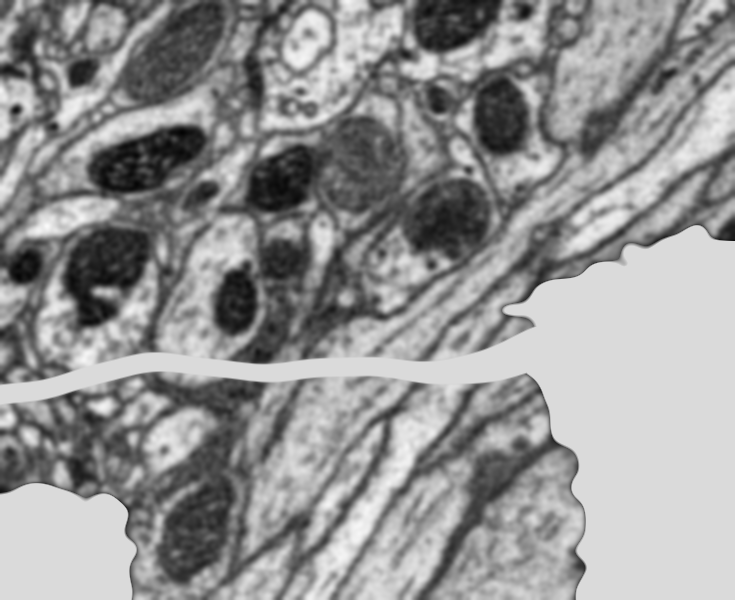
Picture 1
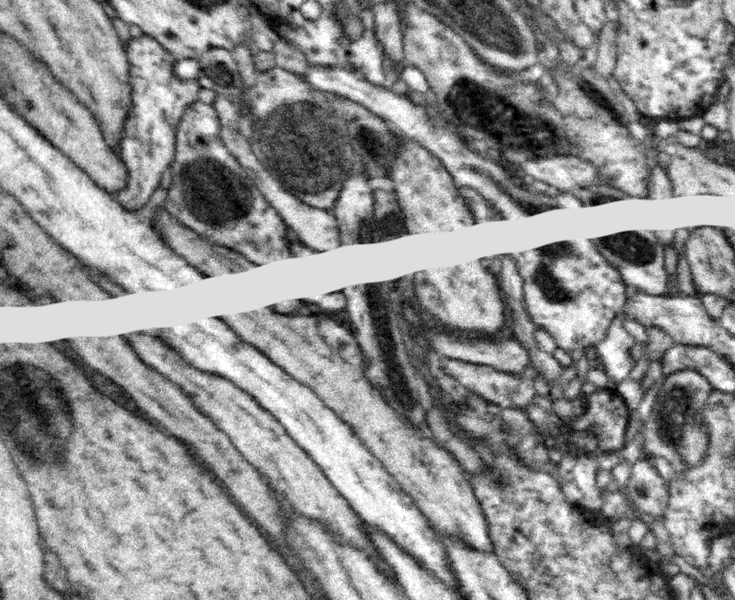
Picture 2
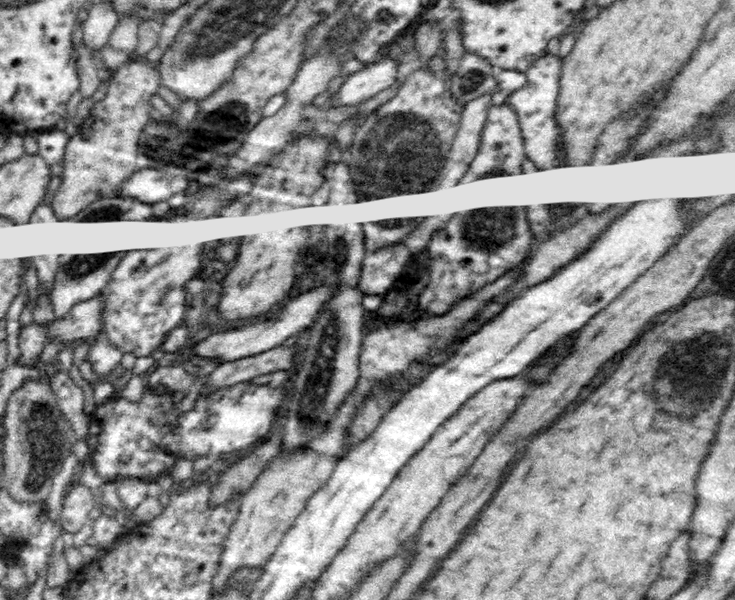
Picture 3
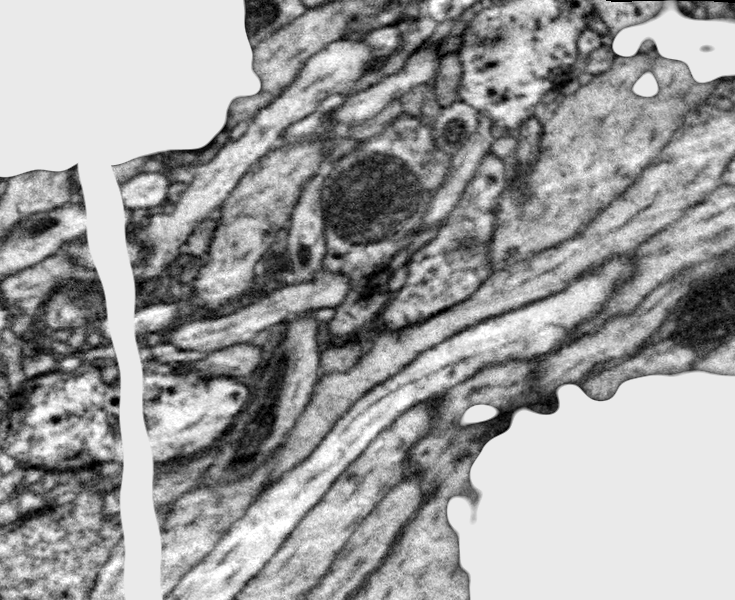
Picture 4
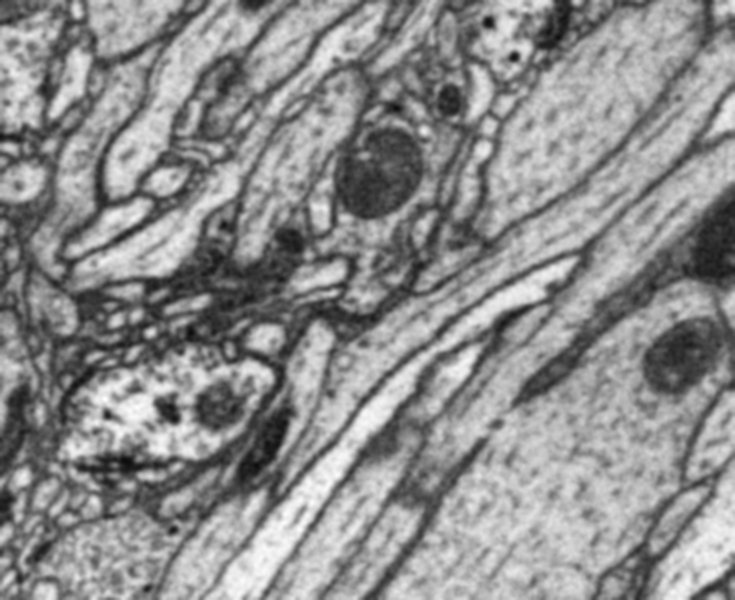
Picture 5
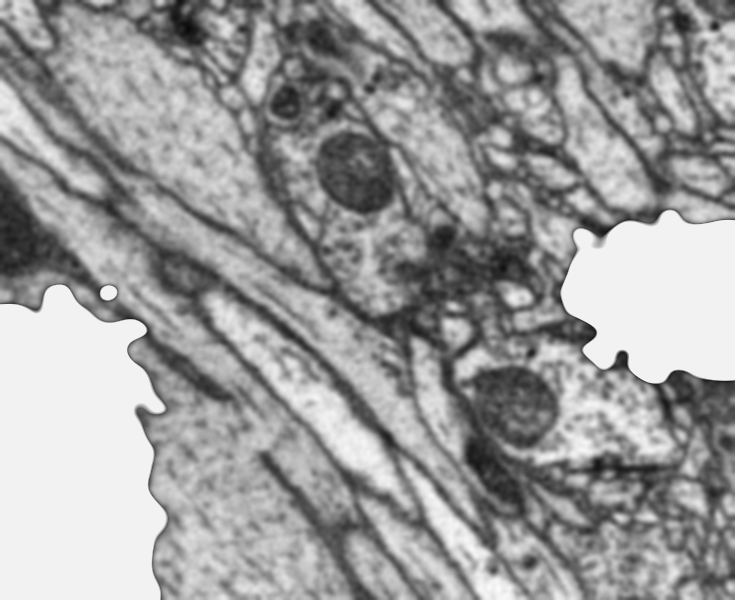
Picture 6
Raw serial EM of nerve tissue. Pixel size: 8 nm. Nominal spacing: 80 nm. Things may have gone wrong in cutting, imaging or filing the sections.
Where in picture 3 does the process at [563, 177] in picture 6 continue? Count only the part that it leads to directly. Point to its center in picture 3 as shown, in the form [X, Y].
[147, 185]

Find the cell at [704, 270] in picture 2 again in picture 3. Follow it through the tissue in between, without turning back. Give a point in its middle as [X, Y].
[1, 272]

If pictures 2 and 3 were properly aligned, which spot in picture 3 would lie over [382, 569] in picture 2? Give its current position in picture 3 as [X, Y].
[343, 575]

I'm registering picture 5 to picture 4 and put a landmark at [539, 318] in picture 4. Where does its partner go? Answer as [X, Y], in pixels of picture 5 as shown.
[559, 275]

